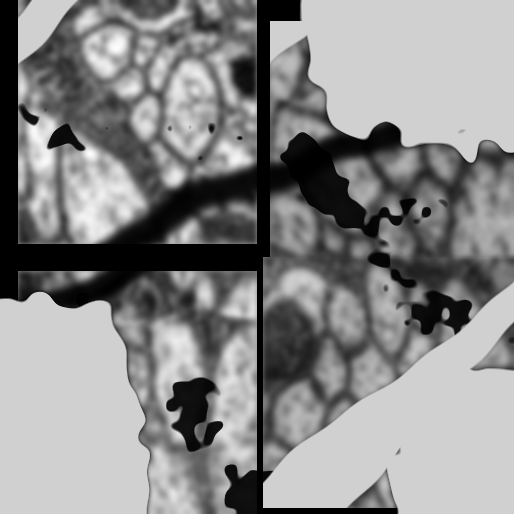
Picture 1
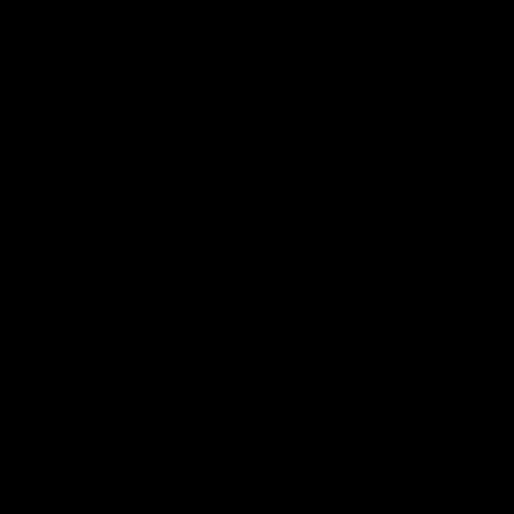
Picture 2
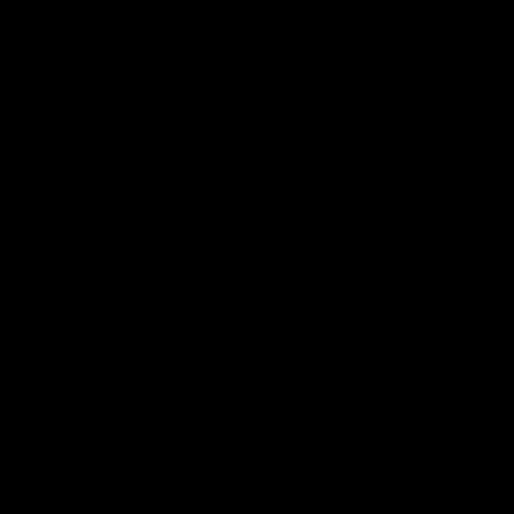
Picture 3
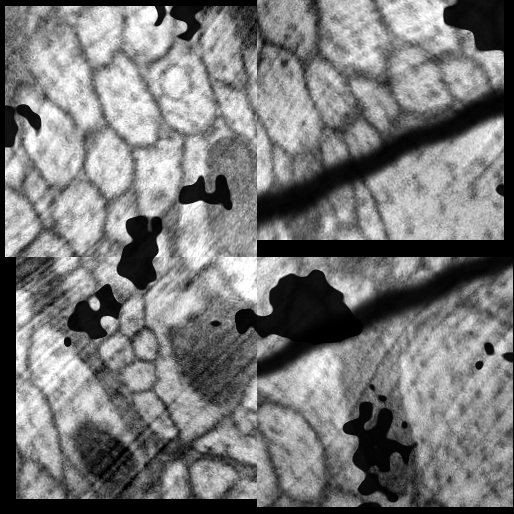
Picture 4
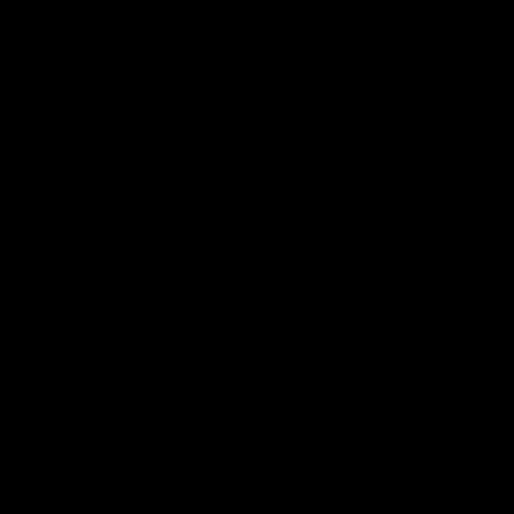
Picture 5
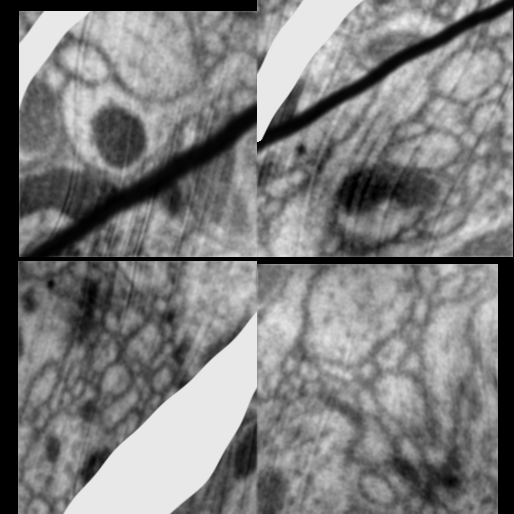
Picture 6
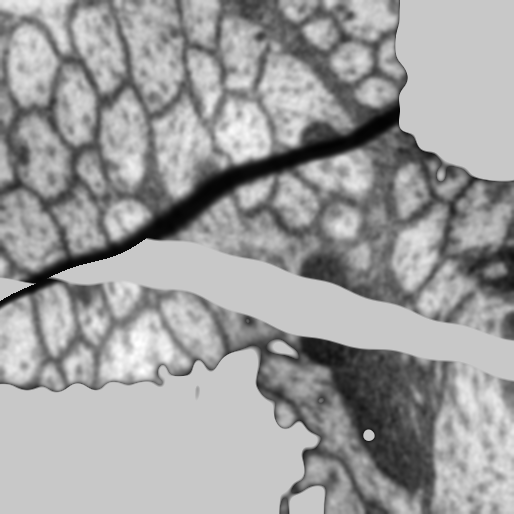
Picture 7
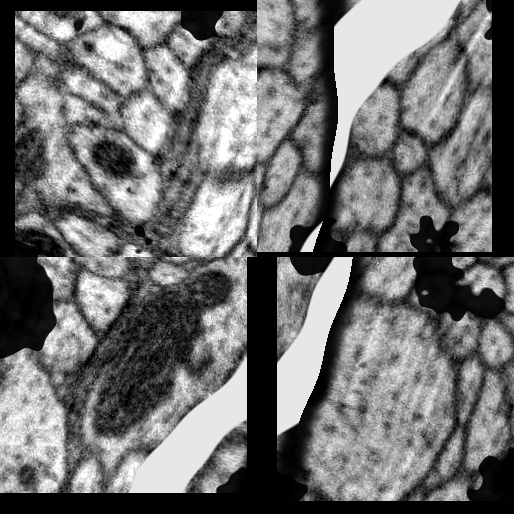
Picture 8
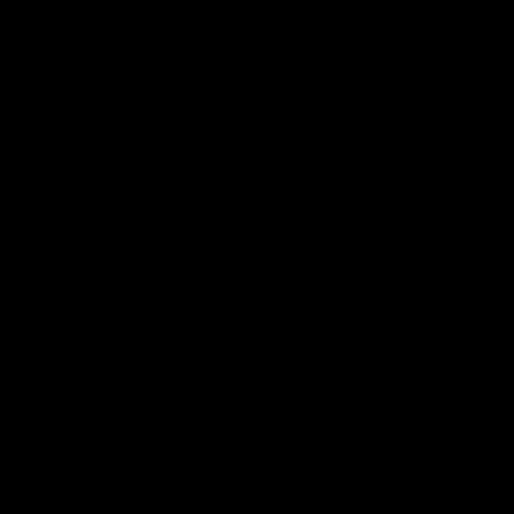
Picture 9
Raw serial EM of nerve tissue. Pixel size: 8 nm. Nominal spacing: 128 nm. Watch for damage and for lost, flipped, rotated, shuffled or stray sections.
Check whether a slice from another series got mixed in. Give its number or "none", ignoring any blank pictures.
6

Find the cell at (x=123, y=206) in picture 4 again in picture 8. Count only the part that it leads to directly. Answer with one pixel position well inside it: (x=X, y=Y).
(x=408, y=152)

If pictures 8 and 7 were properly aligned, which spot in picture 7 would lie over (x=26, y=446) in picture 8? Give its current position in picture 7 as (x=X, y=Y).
(x=468, y=499)

